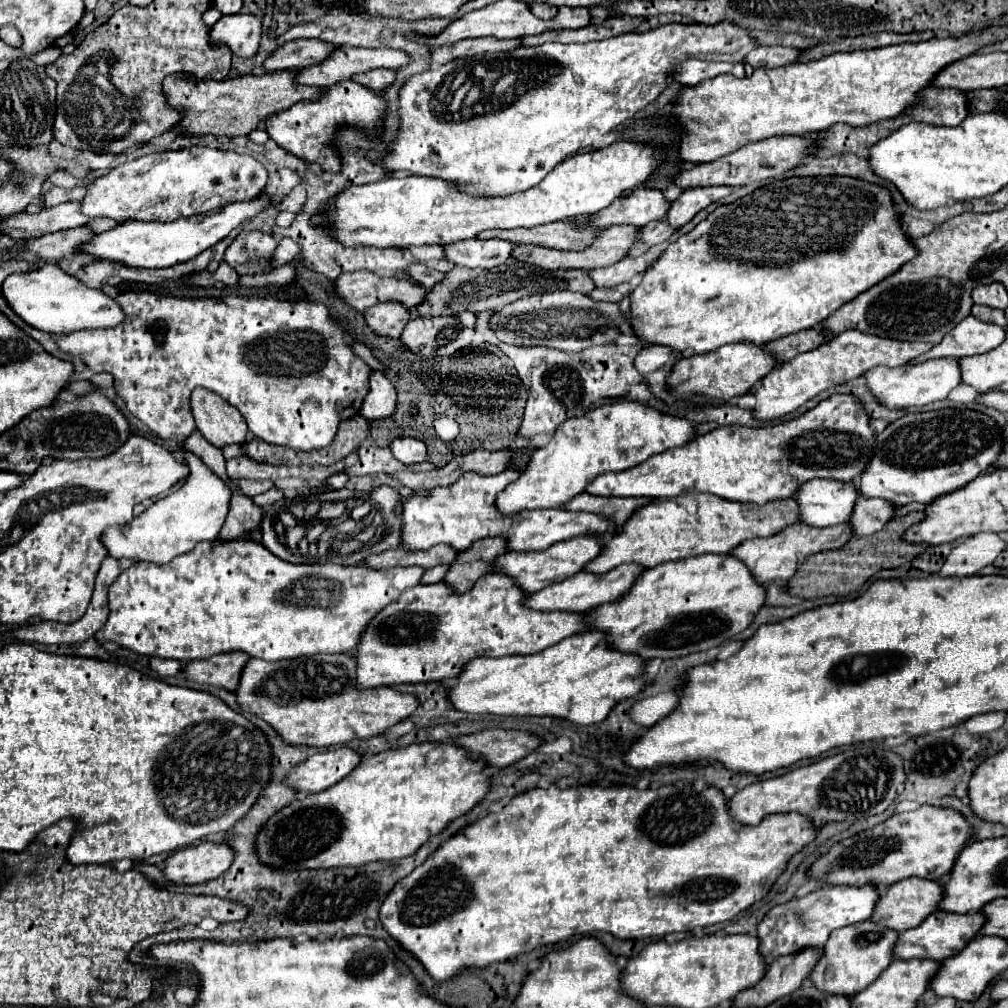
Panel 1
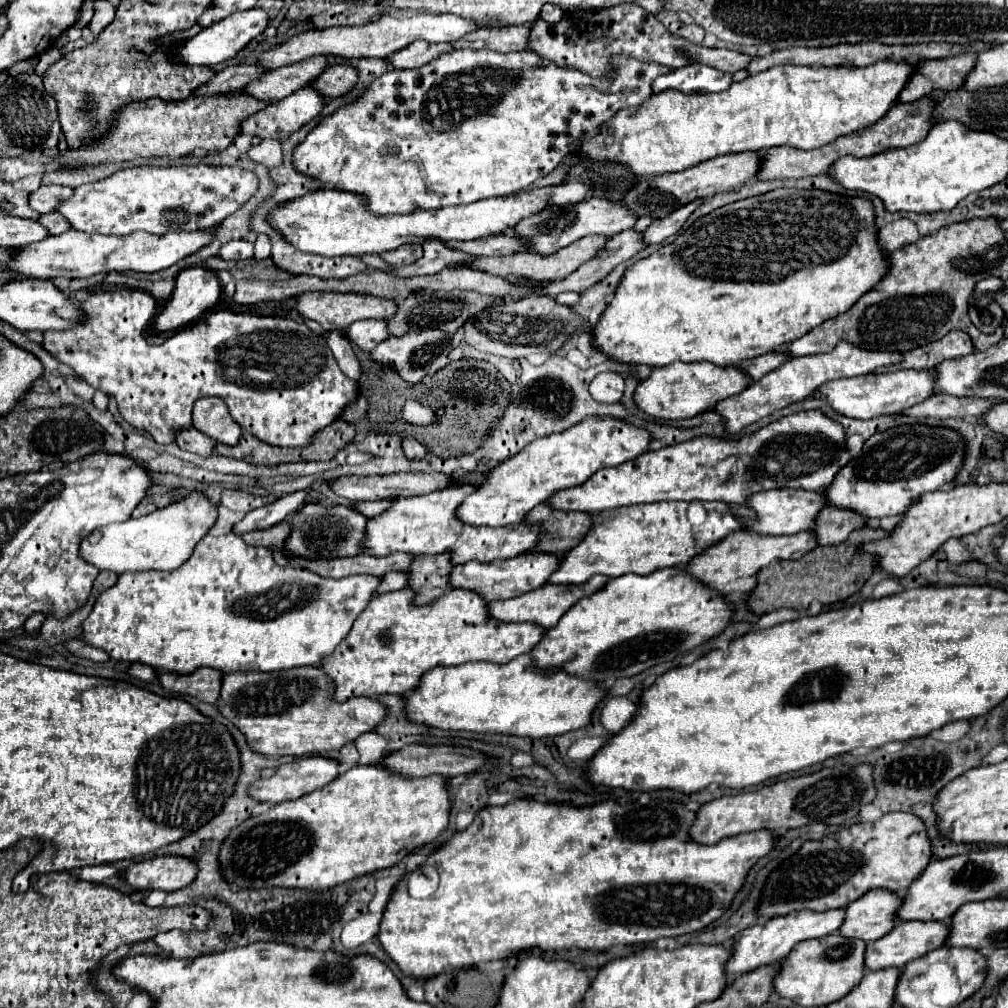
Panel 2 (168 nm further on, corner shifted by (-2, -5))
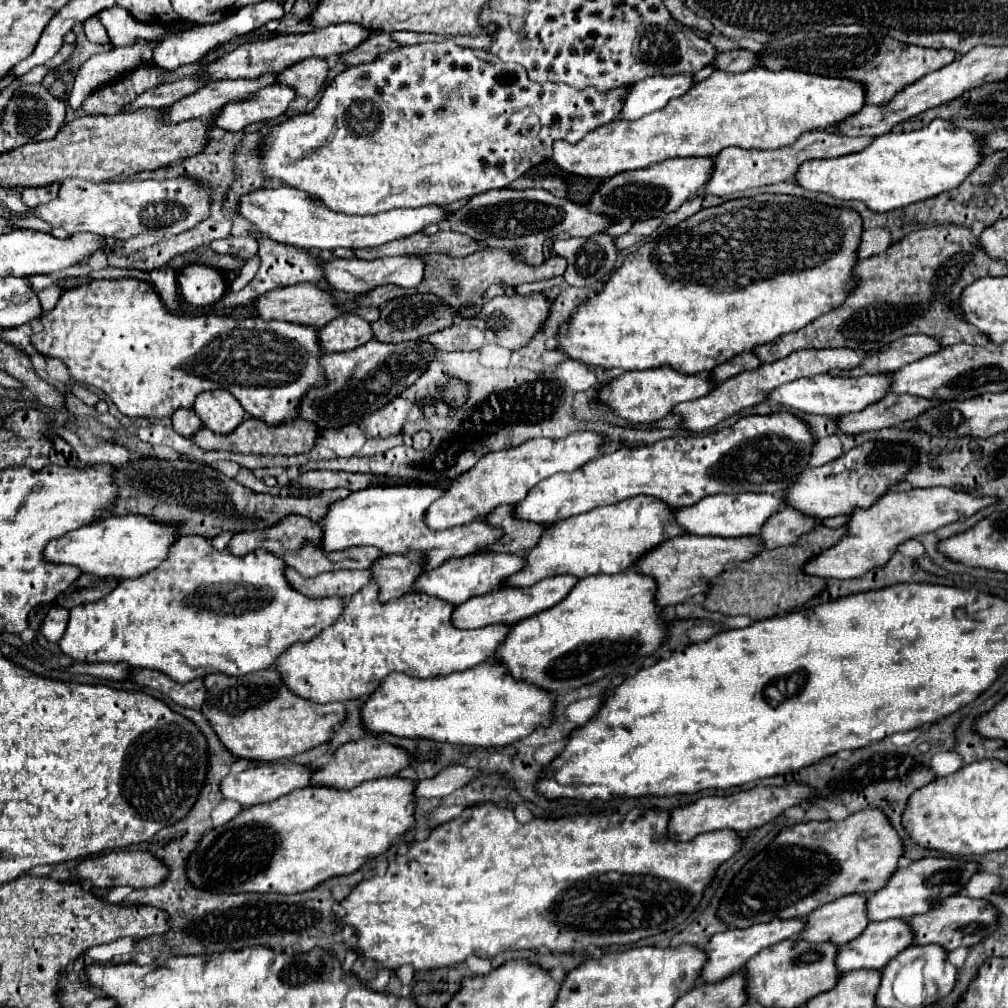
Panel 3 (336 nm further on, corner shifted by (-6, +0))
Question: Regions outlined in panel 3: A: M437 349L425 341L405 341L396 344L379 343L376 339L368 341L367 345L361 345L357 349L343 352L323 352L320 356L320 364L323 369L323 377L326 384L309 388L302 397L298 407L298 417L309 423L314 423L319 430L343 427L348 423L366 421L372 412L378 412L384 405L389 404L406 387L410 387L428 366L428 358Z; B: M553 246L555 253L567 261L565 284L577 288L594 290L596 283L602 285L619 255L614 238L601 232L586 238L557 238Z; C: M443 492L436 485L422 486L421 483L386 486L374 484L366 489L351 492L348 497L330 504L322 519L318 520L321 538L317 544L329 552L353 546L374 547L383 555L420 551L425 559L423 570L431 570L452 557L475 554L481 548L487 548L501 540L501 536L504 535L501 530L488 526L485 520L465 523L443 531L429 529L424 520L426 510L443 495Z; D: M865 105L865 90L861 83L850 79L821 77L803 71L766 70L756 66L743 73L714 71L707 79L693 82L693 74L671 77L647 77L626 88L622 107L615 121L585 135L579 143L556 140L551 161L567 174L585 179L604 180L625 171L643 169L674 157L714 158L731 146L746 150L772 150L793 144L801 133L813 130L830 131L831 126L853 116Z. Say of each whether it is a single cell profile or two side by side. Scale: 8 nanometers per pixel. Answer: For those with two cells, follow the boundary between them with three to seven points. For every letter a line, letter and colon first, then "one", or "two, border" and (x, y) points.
A: one
B: one
C: one
D: two, border (695, 84), (681, 95), (672, 98), (664, 106), (635, 120), (616, 119)

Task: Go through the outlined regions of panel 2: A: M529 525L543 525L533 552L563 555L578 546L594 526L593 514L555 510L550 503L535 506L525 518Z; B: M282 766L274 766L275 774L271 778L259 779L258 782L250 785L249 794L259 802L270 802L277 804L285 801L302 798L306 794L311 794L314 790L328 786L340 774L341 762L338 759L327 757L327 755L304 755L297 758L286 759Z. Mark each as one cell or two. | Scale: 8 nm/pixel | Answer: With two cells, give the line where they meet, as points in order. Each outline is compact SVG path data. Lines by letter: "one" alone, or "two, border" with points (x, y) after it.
A: one
B: one

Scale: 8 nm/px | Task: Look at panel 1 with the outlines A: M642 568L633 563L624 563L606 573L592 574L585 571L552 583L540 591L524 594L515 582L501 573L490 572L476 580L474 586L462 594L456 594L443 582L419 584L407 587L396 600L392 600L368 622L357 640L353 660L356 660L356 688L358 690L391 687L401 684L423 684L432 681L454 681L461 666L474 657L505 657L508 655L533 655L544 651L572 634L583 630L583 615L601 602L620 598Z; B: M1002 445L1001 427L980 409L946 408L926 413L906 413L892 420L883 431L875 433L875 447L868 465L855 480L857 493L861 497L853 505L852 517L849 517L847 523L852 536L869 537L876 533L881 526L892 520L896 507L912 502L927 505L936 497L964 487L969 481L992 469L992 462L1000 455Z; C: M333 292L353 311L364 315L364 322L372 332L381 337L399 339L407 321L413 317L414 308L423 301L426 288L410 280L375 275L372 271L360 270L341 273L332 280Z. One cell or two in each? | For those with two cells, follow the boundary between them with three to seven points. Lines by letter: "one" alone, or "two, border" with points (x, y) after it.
A: two, border (526, 595), (522, 602), (531, 609), (564, 610), (579, 612), (582, 615)
B: two, border (861, 496), (878, 497), (888, 502), (894, 508)
C: two, border (412, 311), (400, 303), (384, 301), (373, 304), (362, 313)

